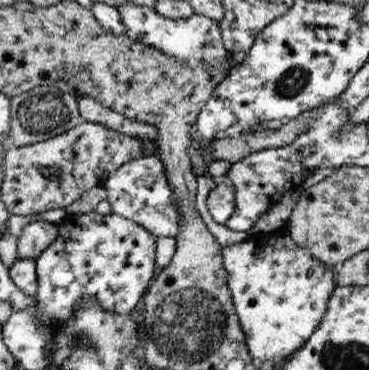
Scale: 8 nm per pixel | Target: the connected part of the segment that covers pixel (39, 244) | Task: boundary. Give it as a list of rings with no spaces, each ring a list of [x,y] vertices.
[[[31,222],[27,224],[19,235],[17,257],[22,259],[35,259],[43,251],[50,250],[53,241],[57,238],[60,226],[51,222]]]

